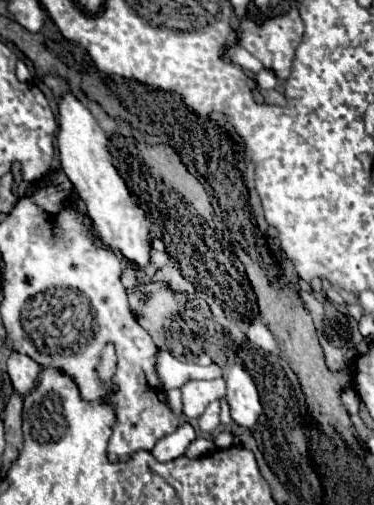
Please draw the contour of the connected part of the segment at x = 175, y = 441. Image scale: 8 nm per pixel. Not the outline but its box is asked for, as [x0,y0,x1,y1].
[152,423,196,461]

